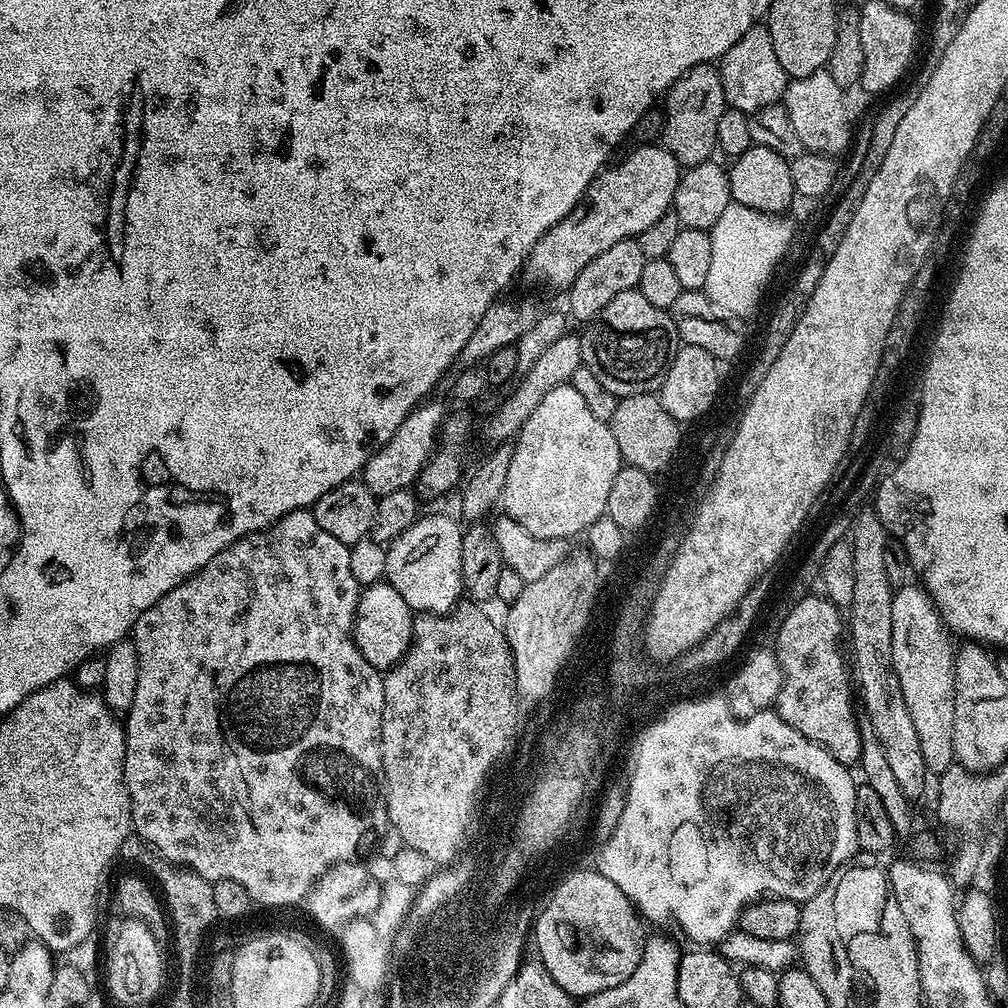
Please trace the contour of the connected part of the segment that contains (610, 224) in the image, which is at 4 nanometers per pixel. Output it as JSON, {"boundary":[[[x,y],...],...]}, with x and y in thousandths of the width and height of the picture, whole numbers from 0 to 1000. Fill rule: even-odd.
{"boundary":[[[654,142],[637,143],[628,146],[628,151],[620,157],[616,163],[608,162],[600,166],[595,174],[588,179],[587,184],[579,190],[579,196],[572,202],[571,206],[562,212],[558,220],[551,222],[530,244],[530,248],[524,253],[522,270],[530,277],[542,282],[549,282],[556,288],[563,287],[564,282],[573,276],[573,271],[584,262],[588,256],[593,256],[605,244],[609,244],[618,238],[634,236],[637,228],[642,228],[657,216],[667,206],[667,197],[671,191],[671,186],[677,174],[677,164],[665,153],[662,147]]]}

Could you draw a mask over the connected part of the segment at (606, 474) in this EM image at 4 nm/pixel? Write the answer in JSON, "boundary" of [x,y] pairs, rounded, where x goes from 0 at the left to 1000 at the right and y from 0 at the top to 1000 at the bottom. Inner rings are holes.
{"boundary":[[[562,380],[550,387],[546,387],[546,391],[542,391],[542,395],[538,395],[538,399],[534,399],[534,407],[530,407],[530,411],[526,411],[526,415],[522,415],[522,419],[517,423],[516,428],[512,430],[508,445],[510,446],[510,454],[506,454],[506,466],[502,469],[498,504],[503,512],[510,514],[510,518],[514,518],[514,522],[522,522],[522,526],[526,526],[526,530],[530,530],[534,534],[563,536],[568,534],[567,532],[573,531],[574,533],[576,530],[581,529],[594,512],[602,509],[605,482],[609,482],[609,474],[613,474],[617,463],[613,438],[609,438],[606,424],[600,418],[589,415],[589,411],[585,411],[585,407],[581,404],[581,399],[573,392],[573,387],[567,385],[566,380]]]}

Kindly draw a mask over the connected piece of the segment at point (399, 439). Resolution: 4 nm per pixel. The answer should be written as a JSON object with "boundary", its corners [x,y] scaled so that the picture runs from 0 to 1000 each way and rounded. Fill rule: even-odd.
{"boundary":[[[428,397],[415,401],[400,417],[399,423],[392,428],[387,438],[373,445],[361,460],[360,478],[374,494],[389,490],[393,486],[406,485],[416,475],[418,466],[425,460],[426,454],[432,447],[437,426],[444,413],[444,407],[441,407],[438,400]]]}

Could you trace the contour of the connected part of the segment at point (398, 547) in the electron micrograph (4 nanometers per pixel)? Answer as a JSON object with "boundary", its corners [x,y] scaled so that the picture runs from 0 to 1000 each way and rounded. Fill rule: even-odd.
{"boundary":[[[418,511],[407,523],[400,528],[394,536],[384,541],[382,550],[383,577],[403,593],[409,602],[410,608],[446,607],[453,599],[457,598],[461,590],[458,575],[458,534],[460,533],[457,521],[452,521],[444,512]]]}

